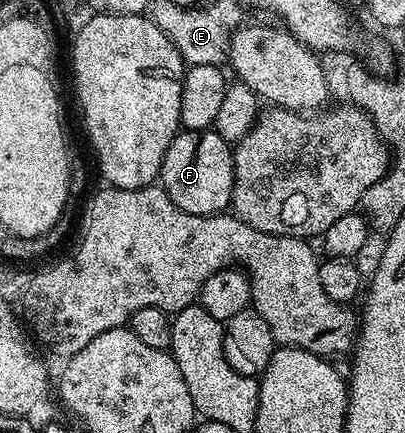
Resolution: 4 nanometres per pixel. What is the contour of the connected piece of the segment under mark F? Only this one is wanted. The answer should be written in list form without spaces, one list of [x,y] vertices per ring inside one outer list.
[[[179,131],[164,154],[160,187],[188,214],[217,216],[231,207],[234,189],[234,149],[217,132]]]

